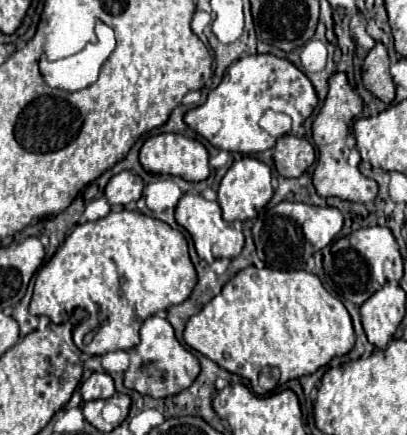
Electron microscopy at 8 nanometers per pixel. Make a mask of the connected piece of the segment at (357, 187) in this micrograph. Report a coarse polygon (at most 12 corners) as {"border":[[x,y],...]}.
{"border":[[345,73],[313,121],[319,197],[369,203],[377,181],[347,163],[345,139],[363,99]]}

